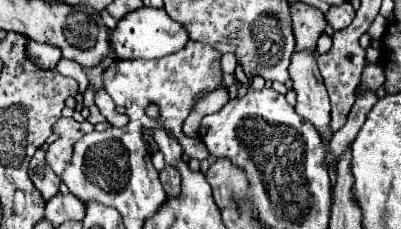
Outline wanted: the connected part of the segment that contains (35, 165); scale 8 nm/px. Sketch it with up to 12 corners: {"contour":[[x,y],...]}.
{"contour":[[38,149],[30,161],[30,179],[44,199],[60,189],[60,177]]}

